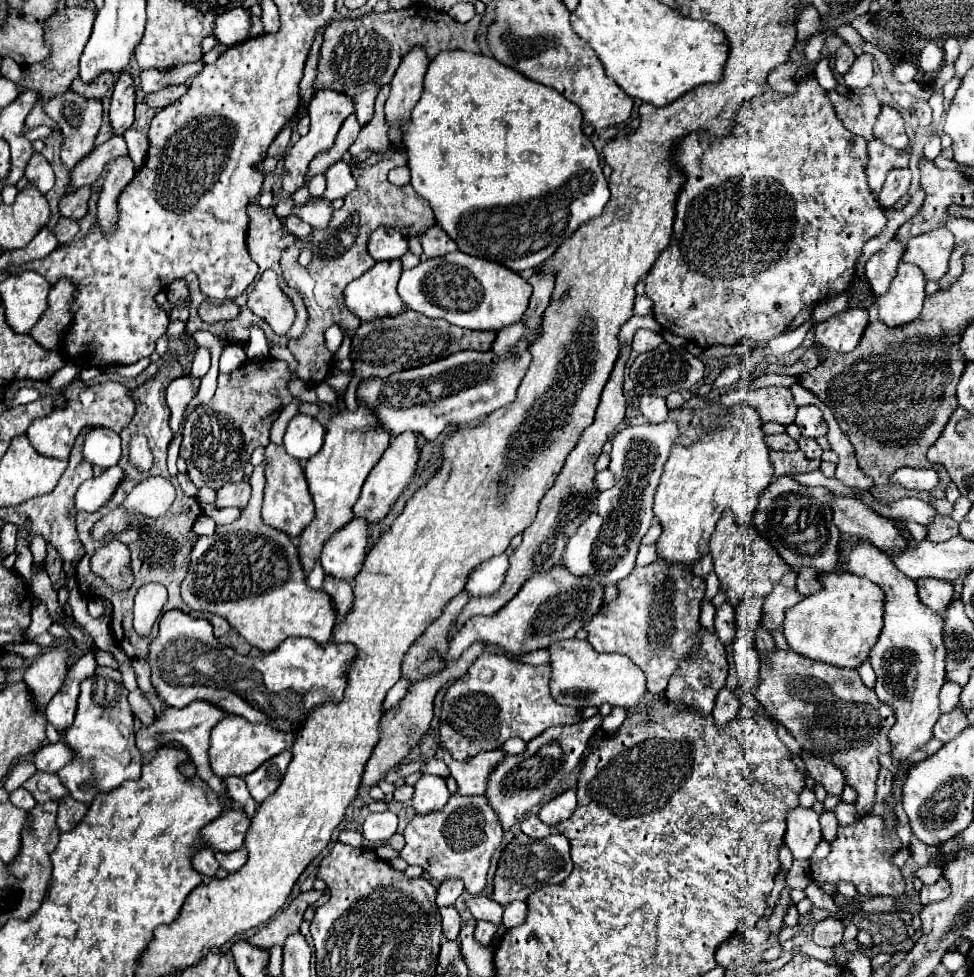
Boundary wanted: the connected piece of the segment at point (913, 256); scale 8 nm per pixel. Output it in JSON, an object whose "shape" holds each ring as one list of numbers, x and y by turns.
{"shape":[[946,228,926,232,908,242,904,262,922,268,926,280,940,280,948,272,948,260,954,250,954,236]]}

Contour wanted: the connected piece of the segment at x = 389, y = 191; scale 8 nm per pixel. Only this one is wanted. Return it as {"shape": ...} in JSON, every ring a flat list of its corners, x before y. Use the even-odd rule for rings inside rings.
{"shape":[[389,148,386,152,372,154,368,160,358,164,358,168,352,166,352,176,356,178,358,188,352,194,344,196,344,206,332,212,328,228,324,230,314,228,310,238,296,238,296,244,282,252,280,266,282,266,284,280,290,288,294,288,302,296,308,310,308,326,304,334,298,340,290,340,288,348,298,362,296,368,298,378,310,386,324,382,332,366,332,352,326,348,324,342,324,330,328,328,328,324,338,324,350,336,360,324,358,316,354,316,346,308,342,300,342,292,348,282,362,276,366,270,374,266,374,258,368,256,368,248,366,248,372,230,376,230,378,226,390,226,406,232,410,228,410,236,418,236,436,224,430,204,426,204,426,200,422,200,422,196,418,196,410,184,400,188,390,184,388,172,406,164,405,153,400,154,397,149],[304,248,312,248,312,262,308,266,300,266,298,262,298,256]]}

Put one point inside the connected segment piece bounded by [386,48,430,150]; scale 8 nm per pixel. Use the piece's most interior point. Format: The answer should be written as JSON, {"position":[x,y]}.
{"position":[406,86]}

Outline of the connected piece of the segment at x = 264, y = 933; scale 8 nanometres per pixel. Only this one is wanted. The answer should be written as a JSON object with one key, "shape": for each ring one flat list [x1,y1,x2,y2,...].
{"shape":[[308,890,308,892,300,892,290,904,288,908,284,908,280,914,276,914,266,926,262,926,252,938,250,944,270,950,274,944,284,944,284,940,296,932,302,924,302,916,304,910,314,904,324,892,322,890]]}

